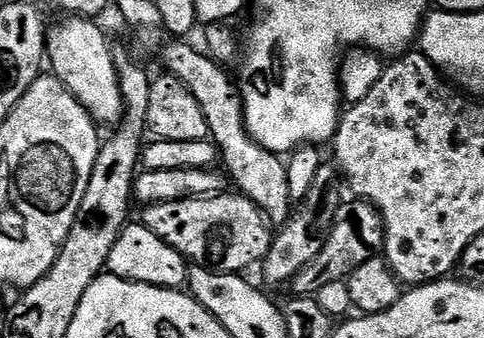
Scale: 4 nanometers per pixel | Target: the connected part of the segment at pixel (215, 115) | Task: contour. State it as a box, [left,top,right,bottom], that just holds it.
[161,41,294,228]

